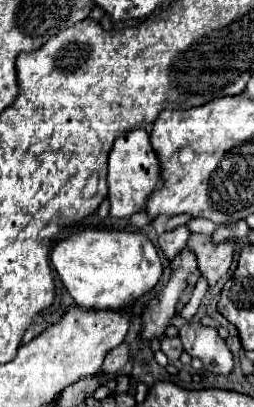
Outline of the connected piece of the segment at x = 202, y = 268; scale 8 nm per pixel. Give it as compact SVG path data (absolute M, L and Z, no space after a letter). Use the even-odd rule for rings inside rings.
M191 235L185 249L195 253L197 257L197 271L201 277L207 279L209 287L213 287L231 267L233 259L233 243L223 243L223 245L213 245L211 237L205 235Z

